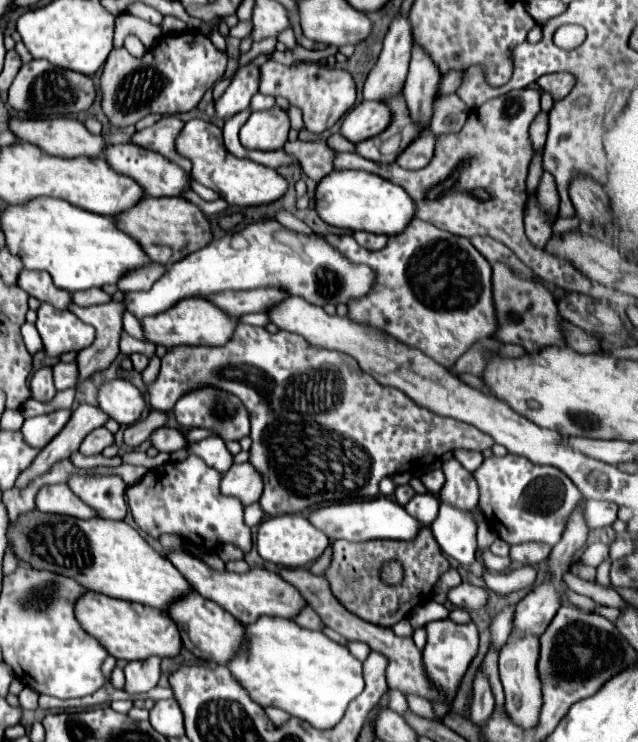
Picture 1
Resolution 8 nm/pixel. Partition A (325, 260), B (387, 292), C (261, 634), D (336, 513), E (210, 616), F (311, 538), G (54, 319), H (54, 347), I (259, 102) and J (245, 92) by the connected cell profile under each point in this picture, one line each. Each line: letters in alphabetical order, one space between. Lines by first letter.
A
B
C
D
E
F
G H
I
J

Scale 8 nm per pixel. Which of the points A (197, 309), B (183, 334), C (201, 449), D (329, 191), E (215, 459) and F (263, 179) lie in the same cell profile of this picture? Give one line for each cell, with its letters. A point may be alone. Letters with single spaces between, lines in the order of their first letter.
A B
C E
D
F

